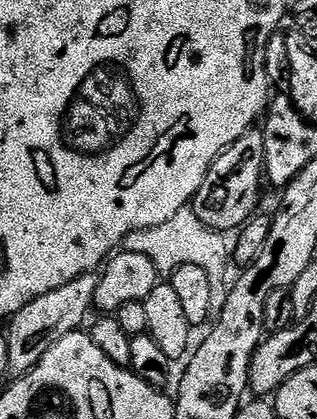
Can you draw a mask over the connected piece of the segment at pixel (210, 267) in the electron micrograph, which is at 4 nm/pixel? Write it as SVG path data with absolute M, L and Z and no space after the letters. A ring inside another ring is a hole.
M191 207L183 208L159 226L146 230L132 231L123 242L123 249L130 253L144 254L154 262L155 268L162 276L171 276L174 270L184 265L202 266L202 270L210 276L211 300L210 318L216 319L226 306L226 298L230 287L228 276L228 260L230 264L230 244L227 237L206 226Z

